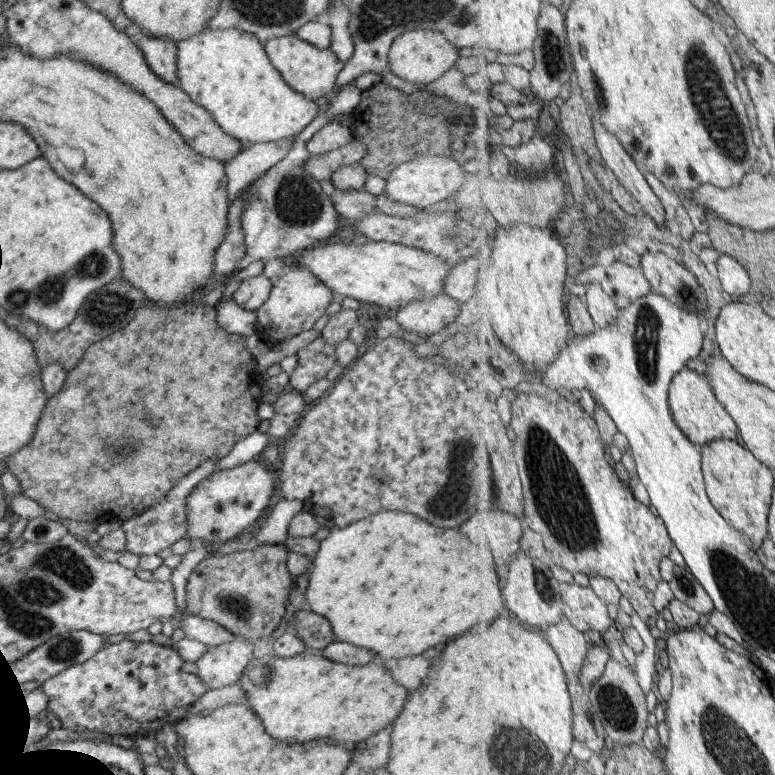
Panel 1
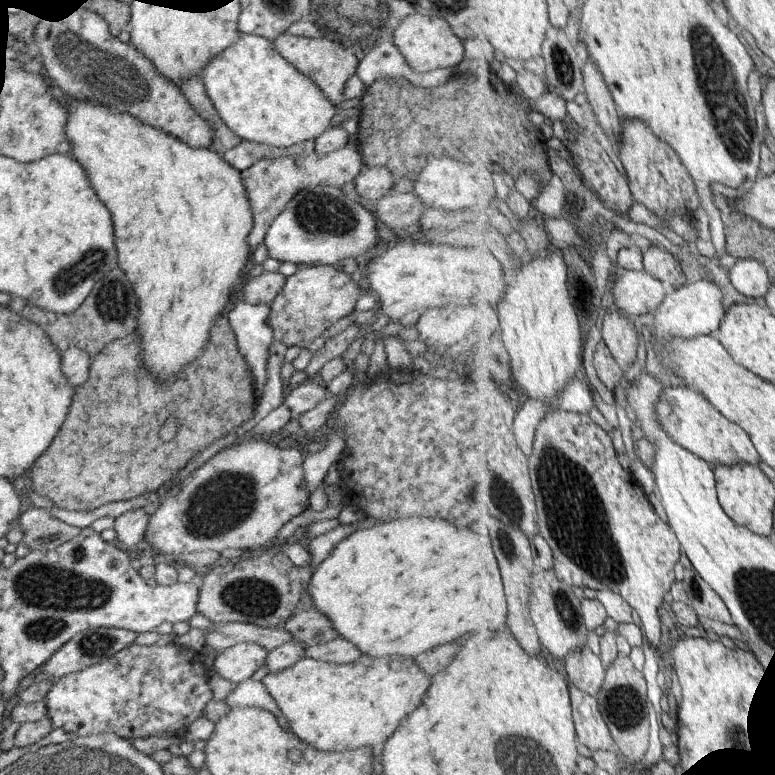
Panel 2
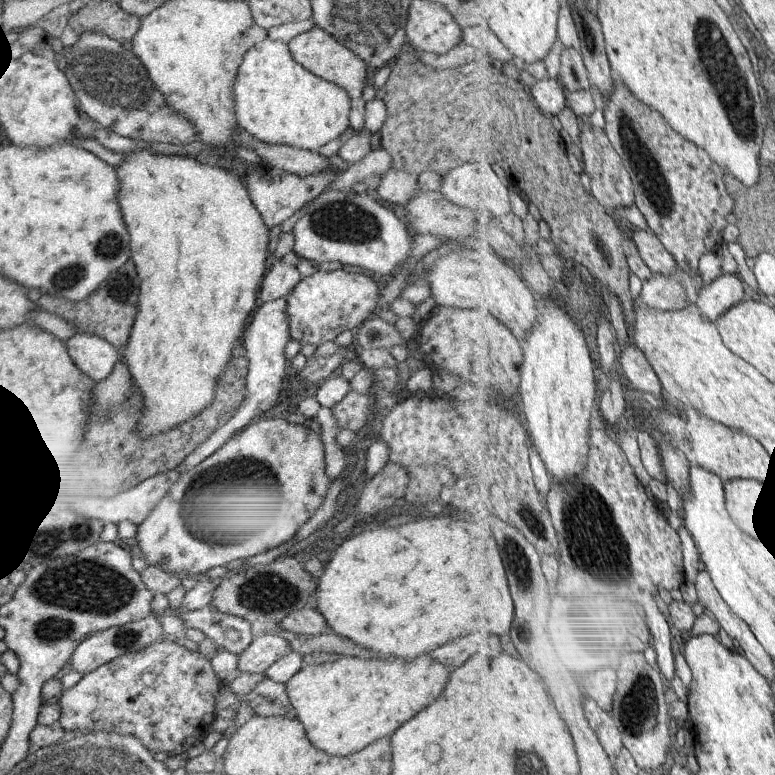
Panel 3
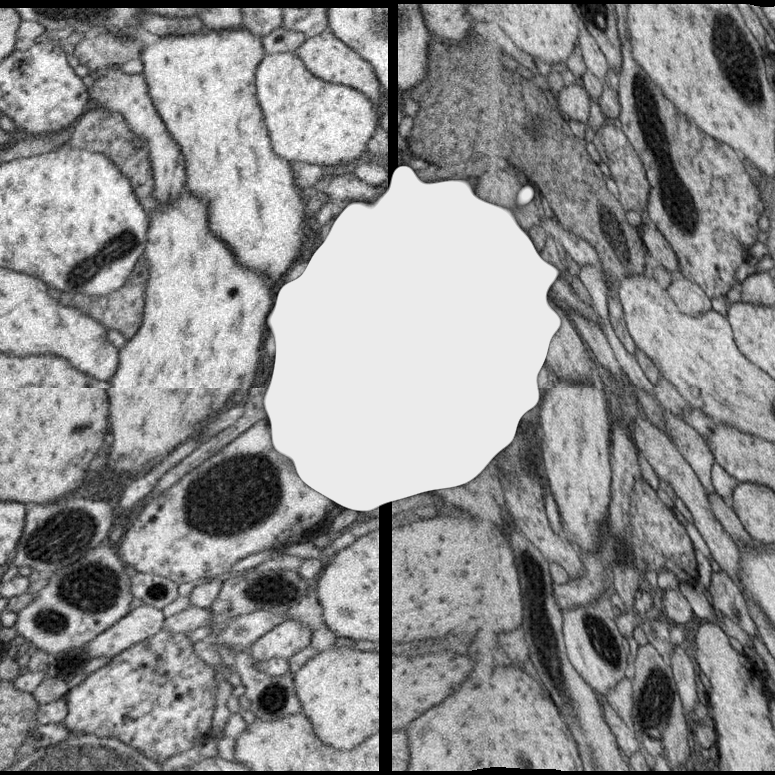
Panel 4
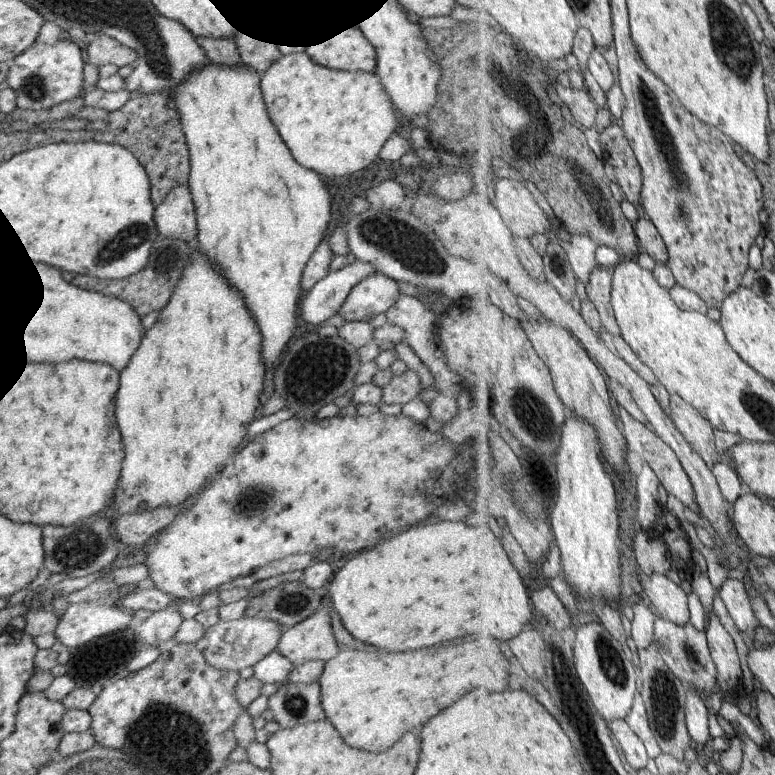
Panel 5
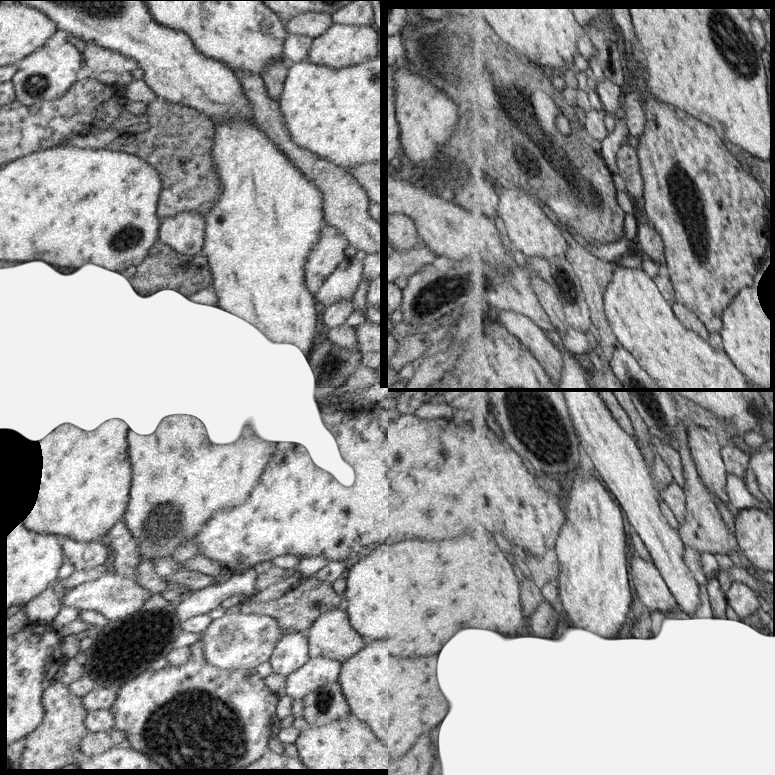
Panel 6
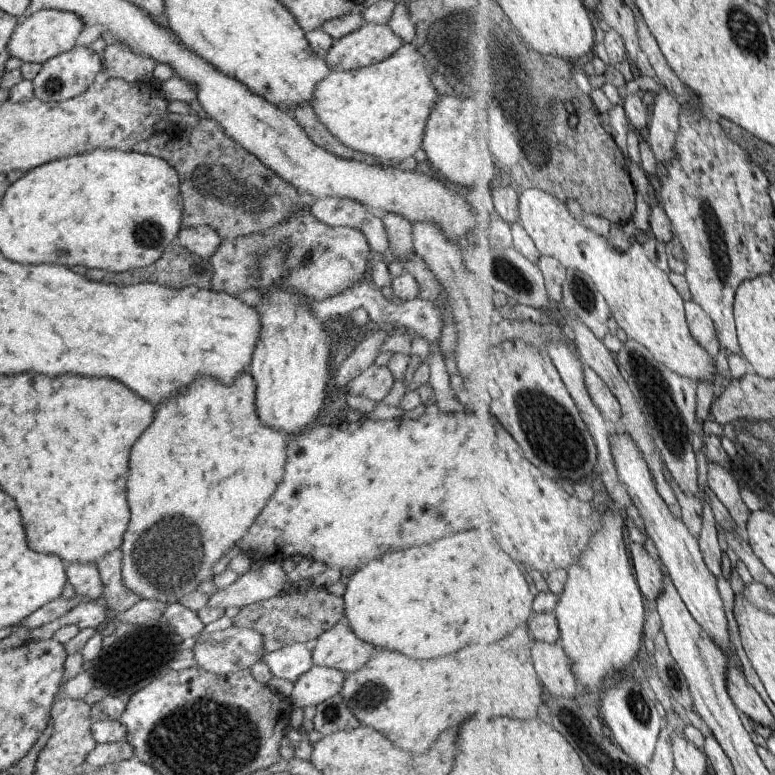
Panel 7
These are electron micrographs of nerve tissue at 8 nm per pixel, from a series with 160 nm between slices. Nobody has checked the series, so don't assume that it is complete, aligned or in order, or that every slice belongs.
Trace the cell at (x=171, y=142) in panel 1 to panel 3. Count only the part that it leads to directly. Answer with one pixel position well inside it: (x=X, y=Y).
(x=200, y=248)

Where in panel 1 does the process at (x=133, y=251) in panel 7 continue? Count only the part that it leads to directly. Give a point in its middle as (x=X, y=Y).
(x=35, y=245)

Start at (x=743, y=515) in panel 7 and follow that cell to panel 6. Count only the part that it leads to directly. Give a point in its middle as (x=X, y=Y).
(x=705, y=449)

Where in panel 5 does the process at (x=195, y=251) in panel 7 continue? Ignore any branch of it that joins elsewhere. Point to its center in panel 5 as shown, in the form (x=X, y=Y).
(x=174, y=218)

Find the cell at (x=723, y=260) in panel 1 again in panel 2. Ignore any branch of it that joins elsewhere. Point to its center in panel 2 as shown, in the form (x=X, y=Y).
(x=749, y=277)

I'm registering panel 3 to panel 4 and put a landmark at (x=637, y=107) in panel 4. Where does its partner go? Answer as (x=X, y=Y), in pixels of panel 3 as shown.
(x=627, y=104)

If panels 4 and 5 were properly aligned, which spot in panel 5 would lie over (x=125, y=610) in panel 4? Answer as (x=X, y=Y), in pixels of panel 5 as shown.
(x=134, y=614)

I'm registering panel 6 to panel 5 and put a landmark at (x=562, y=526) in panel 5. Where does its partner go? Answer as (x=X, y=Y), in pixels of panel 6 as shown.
(x=559, y=530)

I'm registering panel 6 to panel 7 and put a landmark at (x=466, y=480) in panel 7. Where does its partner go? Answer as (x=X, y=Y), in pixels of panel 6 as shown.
(x=463, y=484)

